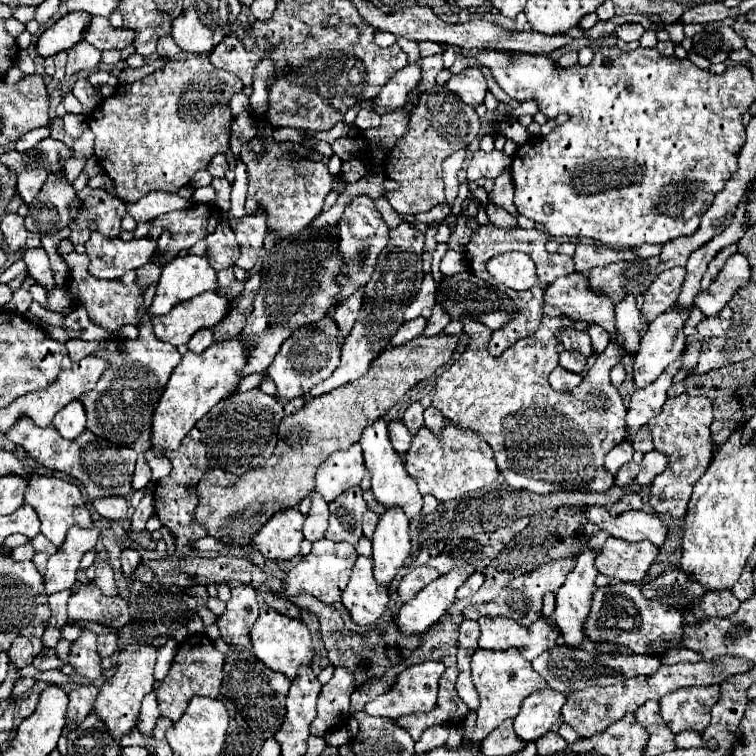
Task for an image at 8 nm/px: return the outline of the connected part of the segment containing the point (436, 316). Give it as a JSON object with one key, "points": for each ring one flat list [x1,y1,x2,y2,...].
{"points":[[434,306,432,318,428,320,424,334,426,336,436,336,436,334,440,334,448,326,448,322,450,322,450,314,442,306]]}

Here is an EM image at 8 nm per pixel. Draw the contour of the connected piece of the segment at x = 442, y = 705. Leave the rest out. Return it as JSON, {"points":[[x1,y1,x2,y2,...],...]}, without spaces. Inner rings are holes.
{"points":[[450,666,440,678,440,690,438,690,438,702,432,712,424,712,420,716,402,716,396,720,400,728,406,728,414,740,420,738,422,730,434,726,434,724,446,724,446,726,462,726,466,714,470,708,466,708,464,700,458,696,454,684,458,678,458,668]]}

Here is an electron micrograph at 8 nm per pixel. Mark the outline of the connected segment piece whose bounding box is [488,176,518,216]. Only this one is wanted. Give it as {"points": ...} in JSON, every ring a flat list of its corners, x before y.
{"points":[[498,176,494,182,494,188,488,192,490,202,496,202,498,206,506,208,508,212,512,212,514,216,518,214,516,208,512,206,512,196,514,196,514,186,512,186,512,178,510,176]]}

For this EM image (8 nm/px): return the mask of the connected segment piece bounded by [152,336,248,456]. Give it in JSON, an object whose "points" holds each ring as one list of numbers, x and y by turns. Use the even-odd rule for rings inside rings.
{"points":[[230,338,220,344,212,344,200,356,186,352,182,362,174,368,158,406,152,416,152,450,156,456,164,456,168,450,176,450,180,440,194,428,194,424,206,416,222,398,236,390,240,376,238,370,244,368,248,358,248,348,242,344,242,338]]}

